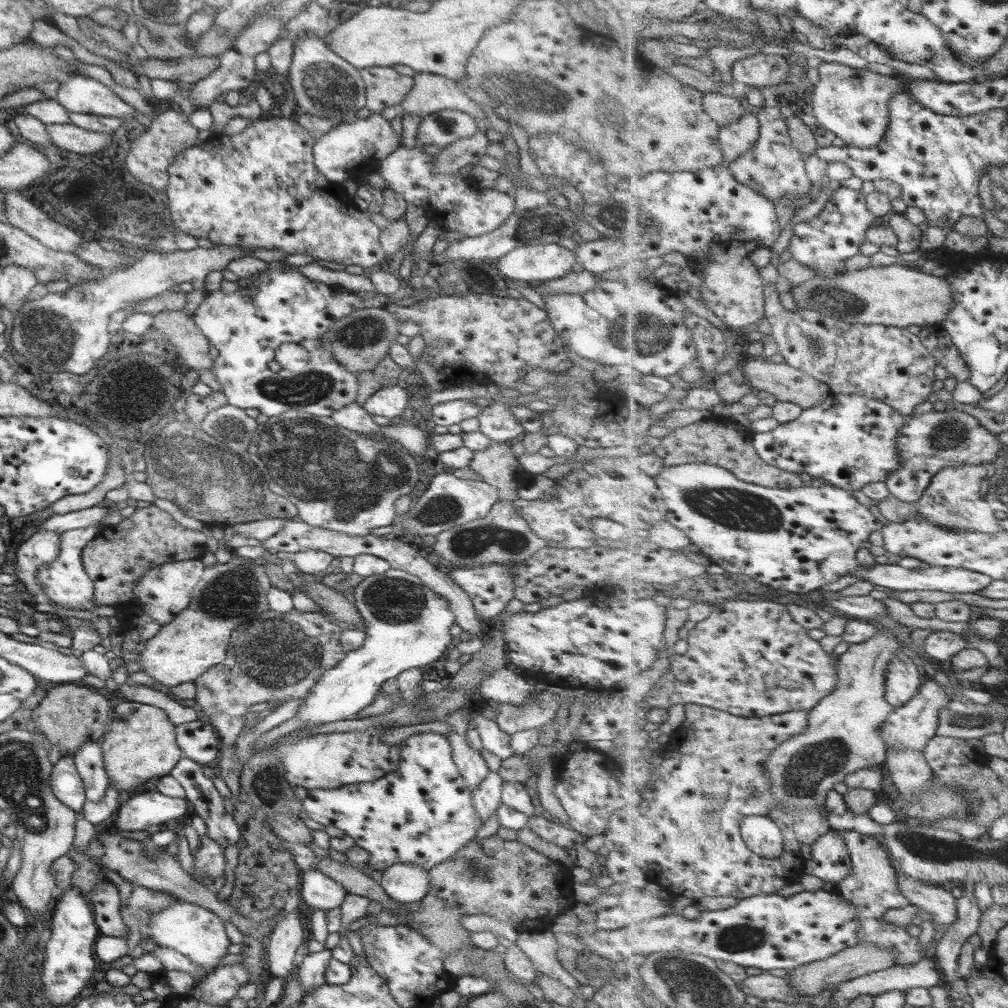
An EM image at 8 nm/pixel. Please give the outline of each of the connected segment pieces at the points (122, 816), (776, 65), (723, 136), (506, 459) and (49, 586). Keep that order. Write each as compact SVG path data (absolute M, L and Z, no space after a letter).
M157 791L131 793L130 799L116 812L114 831L154 830L181 822L187 805L185 798L173 798Z
M757 54L736 60L732 65L734 78L749 87L763 90L788 82L790 64L782 55Z
M749 109L739 120L720 127L720 145L726 164L743 153L751 152L760 137L760 120L757 110Z
M510 442L495 443L474 452L468 467L481 478L485 484L493 484L498 500L514 501L517 499L519 482L528 477L522 470L518 459L513 456Z
M97 524L87 528L66 530L60 534L58 555L47 564L37 567L35 578L42 588L46 601L54 602L66 608L83 609L91 611L96 607L94 603L94 590L91 579L87 576L81 562L82 548L98 533Z

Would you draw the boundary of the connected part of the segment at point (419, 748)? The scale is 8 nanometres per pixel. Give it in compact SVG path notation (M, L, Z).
M415 732L399 743L399 762L393 772L371 784L355 784L340 790L314 788L300 802L307 818L321 826L343 830L355 845L367 852L370 857L366 864L372 870L382 870L395 863L413 863L428 871L447 860L481 828L482 822L471 806L471 793L453 762L447 738L437 732Z

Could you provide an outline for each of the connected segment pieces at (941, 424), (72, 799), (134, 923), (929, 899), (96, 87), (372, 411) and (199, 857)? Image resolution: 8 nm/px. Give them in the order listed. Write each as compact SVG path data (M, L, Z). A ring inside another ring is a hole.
M952 408L910 416L900 428L896 443L901 454L901 470L893 472L886 483L893 496L914 504L917 504L933 477L941 470L966 464L992 464L1002 446L1000 438L981 426L975 416Z
M71 754L63 756L52 766L50 789L61 804L77 813L85 803L84 786Z
M133 886L130 895L120 904L121 922L126 926L124 938L127 955L140 942L142 931L145 930L150 918L177 899L171 895L163 895L163 891L159 892L161 895L142 886Z
M900 869L898 885L911 904L918 906L924 916L930 915L936 926L937 935L948 930L948 926L956 922L958 917L957 899L951 891L944 890L940 885L929 885L910 878Z
M73 74L62 80L54 99L71 113L115 117L120 118L123 123L134 122L133 113L135 110L133 107L123 103L108 87L82 74Z
M395 384L380 388L361 405L370 415L384 416L395 421L400 419L406 399L407 391Z
M206 834L199 836L198 839L199 846L195 852L192 852L193 864L191 864L191 872L188 872L187 875L199 883L203 878L214 881L215 878L223 876L223 868L225 868L224 848Z

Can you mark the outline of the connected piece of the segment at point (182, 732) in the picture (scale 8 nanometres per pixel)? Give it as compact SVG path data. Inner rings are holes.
M203 720L175 726L175 742L182 755L197 764L205 765L217 756L218 737Z

